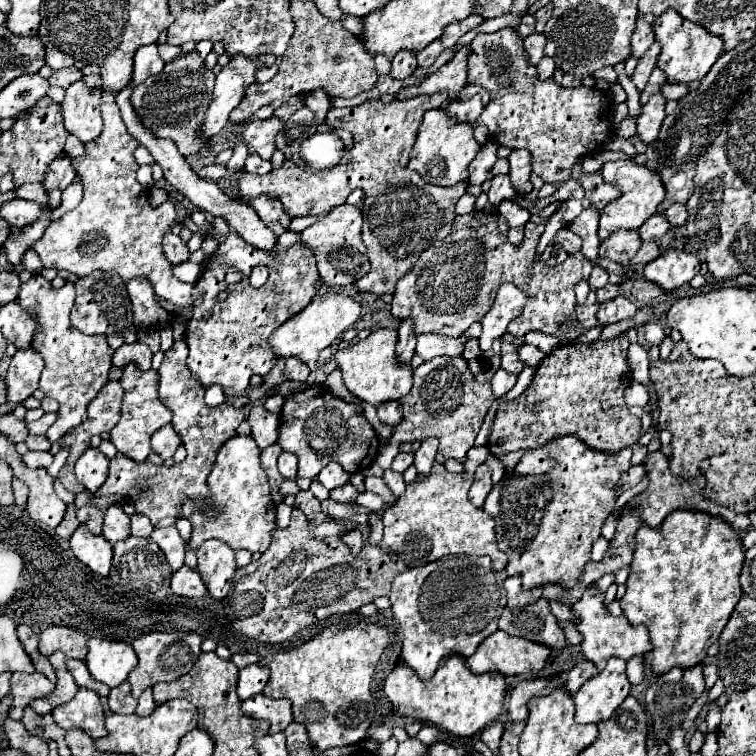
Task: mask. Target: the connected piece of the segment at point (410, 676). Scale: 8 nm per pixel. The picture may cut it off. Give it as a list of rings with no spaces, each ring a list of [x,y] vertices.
[[[450,655],[428,681],[422,681],[408,665],[394,667],[388,683],[384,683],[384,693],[402,715],[434,723],[438,729],[456,737],[472,737],[498,719],[506,695],[506,677],[498,671],[474,675],[462,655]]]

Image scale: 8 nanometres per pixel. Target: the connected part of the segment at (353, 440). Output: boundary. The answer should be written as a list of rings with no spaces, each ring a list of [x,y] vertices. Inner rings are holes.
[[[312,385],[312,387],[306,387],[302,391],[294,391],[284,397],[284,407],[280,413],[278,445],[286,451],[292,451],[298,457],[298,477],[312,479],[320,473],[322,467],[326,467],[332,461],[340,463],[344,467],[344,471],[348,471],[348,473],[356,473],[356,471],[366,469],[378,453],[380,439],[378,439],[374,427],[368,423],[368,419],[362,413],[358,413],[358,405],[346,403],[344,399],[334,397],[326,385]]]

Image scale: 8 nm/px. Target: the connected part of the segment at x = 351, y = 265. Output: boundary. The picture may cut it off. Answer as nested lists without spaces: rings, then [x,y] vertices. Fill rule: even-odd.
[[[338,205],[328,215],[320,217],[316,223],[300,231],[300,241],[312,251],[320,279],[332,287],[346,287],[356,283],[364,273],[368,273],[368,255],[360,237],[362,215],[356,205]]]

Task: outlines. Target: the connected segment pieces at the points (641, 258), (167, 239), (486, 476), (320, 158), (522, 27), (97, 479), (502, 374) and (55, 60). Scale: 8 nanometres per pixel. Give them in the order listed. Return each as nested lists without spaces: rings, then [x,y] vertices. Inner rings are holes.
[[[648,241],[648,243],[642,243],[642,247],[640,247],[640,249],[638,249],[638,253],[634,255],[632,263],[634,263],[634,265],[636,265],[636,263],[642,263],[642,265],[646,265],[646,263],[654,261],[658,255],[660,255],[660,249],[658,249],[658,245],[656,245],[654,241]]]
[[[168,231],[168,233],[164,235],[162,245],[164,245],[164,255],[166,255],[166,259],[168,259],[170,263],[184,263],[184,261],[188,261],[186,243],[184,243],[178,235],[174,235],[174,233]]]
[[[480,465],[474,473],[474,483],[470,487],[470,501],[476,505],[476,507],[482,507],[486,495],[490,493],[492,489],[492,481],[490,481],[490,469],[486,465]]]
[[[316,133],[302,143],[302,159],[312,169],[334,167],[340,161],[342,141],[334,133]]]
[[[524,15],[516,31],[518,31],[518,35],[520,35],[522,39],[526,39],[528,35],[532,35],[532,33],[534,33],[534,17],[532,17],[532,15]]]
[[[88,449],[78,461],[76,461],[76,479],[90,491],[96,493],[100,485],[108,477],[108,457],[100,453],[98,449]]]
[[[498,369],[496,375],[492,377],[492,391],[494,391],[496,397],[502,397],[514,387],[514,383],[516,383],[516,375],[514,373]]]
[[[46,43],[46,65],[50,65],[54,71],[56,69],[64,69],[68,65],[74,65],[74,57],[72,55],[66,55],[62,51],[58,51],[54,45]]]

